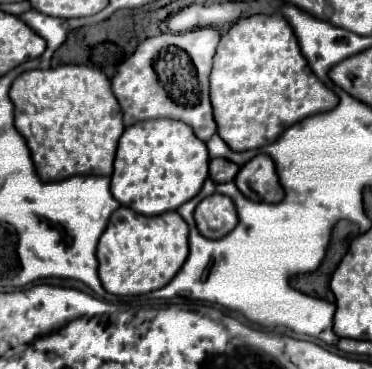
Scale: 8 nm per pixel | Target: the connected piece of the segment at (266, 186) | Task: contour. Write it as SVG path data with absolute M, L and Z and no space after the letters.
M258 154L246 162L234 184L252 202L280 202L284 198L284 190L276 176L276 166L268 154Z

